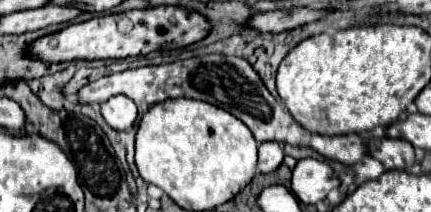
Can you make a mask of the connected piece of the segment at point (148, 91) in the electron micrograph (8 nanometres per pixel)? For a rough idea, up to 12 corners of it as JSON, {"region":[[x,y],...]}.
{"region":[[203,55],[101,77],[81,105],[113,95],[140,111],[201,99],[257,139],[307,145],[355,165],[359,135],[303,131],[241,57]]}

